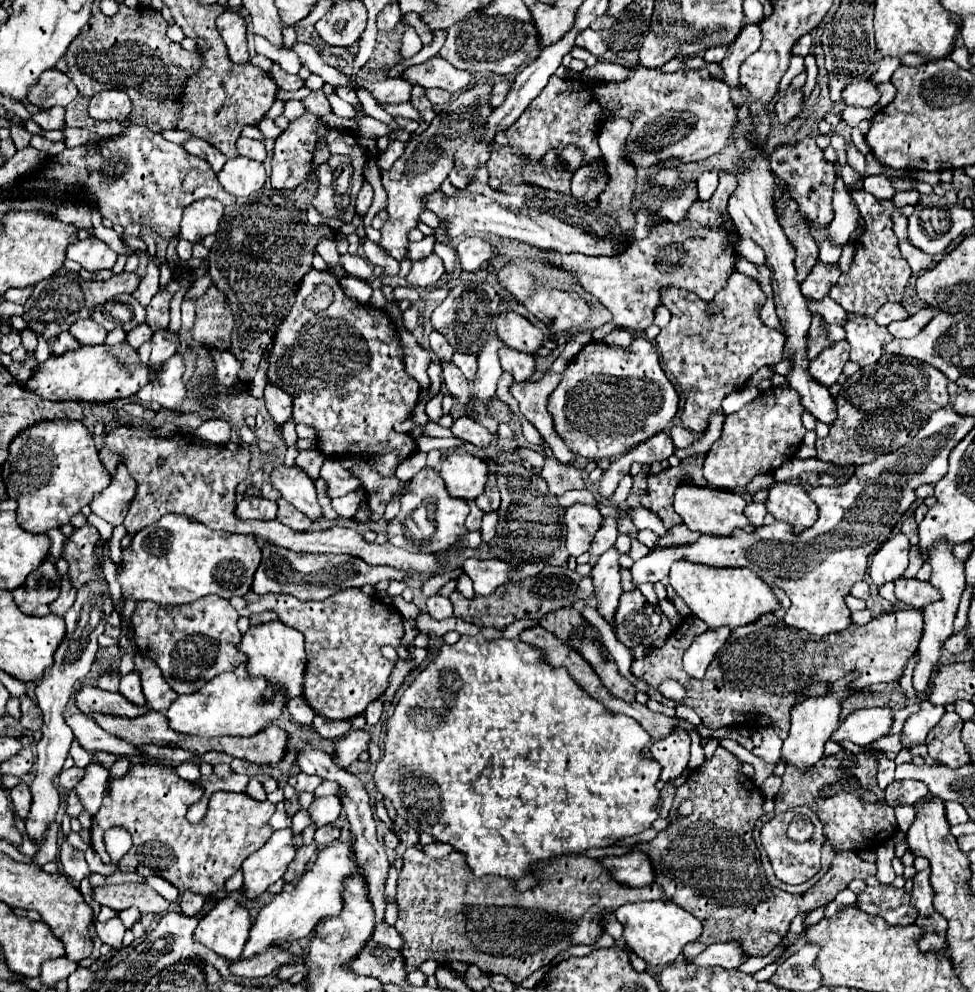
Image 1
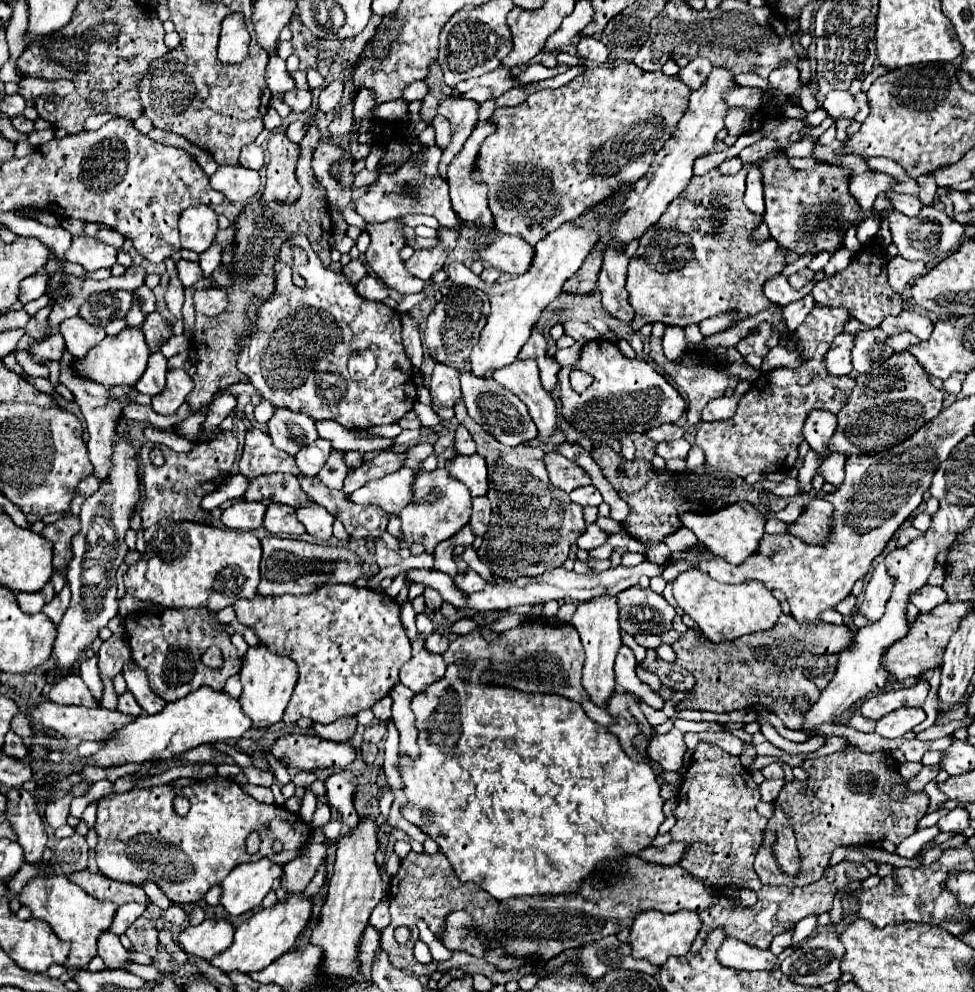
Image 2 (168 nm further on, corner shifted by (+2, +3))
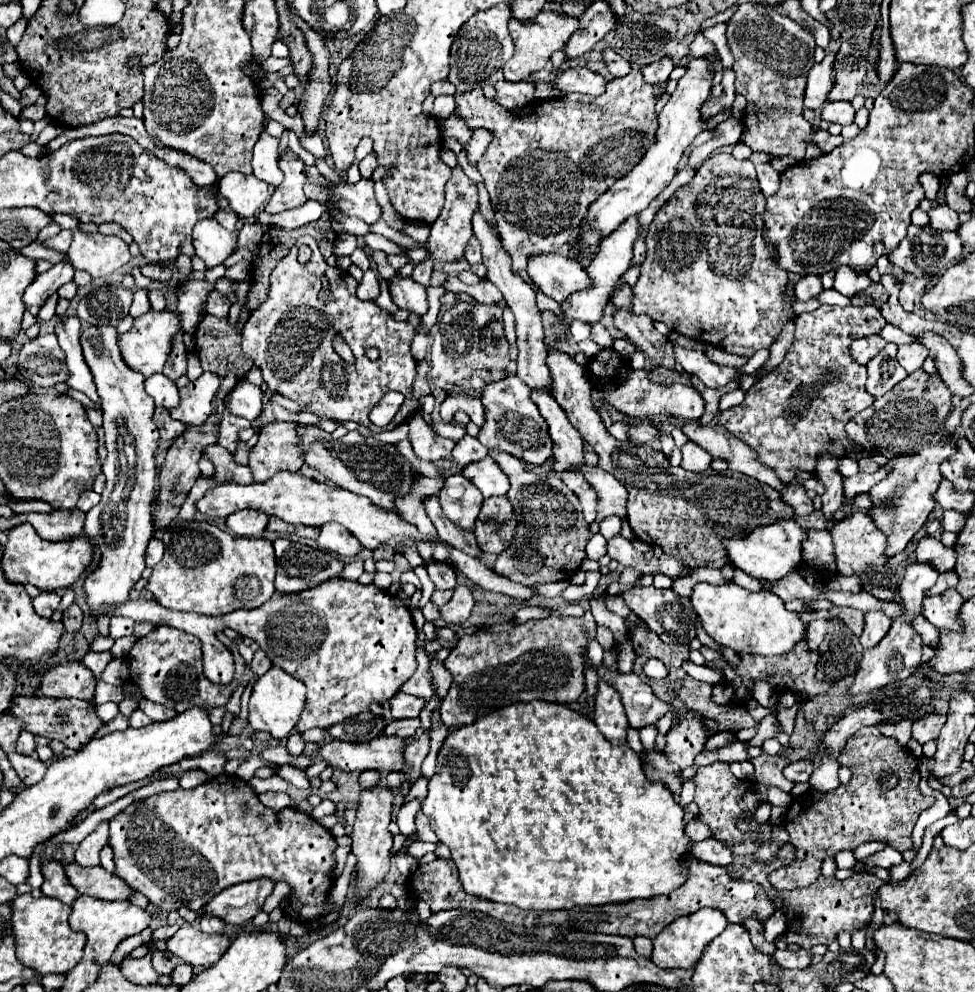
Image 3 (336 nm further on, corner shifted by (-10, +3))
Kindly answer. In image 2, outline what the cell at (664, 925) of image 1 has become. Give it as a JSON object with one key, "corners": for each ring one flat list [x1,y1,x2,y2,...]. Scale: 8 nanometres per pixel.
{"corners":[[656,909,638,911,630,927,632,955,636,955,636,959,648,959,654,965,664,965,672,955,676,957,686,955,698,931,700,931,700,917,694,911,678,911,678,913,662,913]]}

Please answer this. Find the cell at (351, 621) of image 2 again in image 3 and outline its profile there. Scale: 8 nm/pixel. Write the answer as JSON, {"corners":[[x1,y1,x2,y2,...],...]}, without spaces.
{"corners":[[330,579,320,583,318,587,312,587,308,591,300,591,296,595,284,595,274,593,264,607,258,609,244,609,244,611,232,611,228,615,200,615,200,613,186,613,186,611,170,611,156,601,144,601,144,599,128,599,124,603,118,603,114,609,110,609,116,617,128,617,134,621,146,621,154,627,166,625,166,627,178,627,186,633,192,633,200,637,202,643,208,643,212,635,224,629,234,629,242,637,254,639,260,649,266,653,266,657,272,661,272,665,280,667,282,671,294,675,306,685,306,705,298,719,296,731,304,733,308,729,320,727,328,729,334,723,340,723,352,715,358,715,360,711,368,711,372,703,382,703,392,699,392,695,398,693,400,685,412,677,416,671,416,627,412,621,410,609,404,605,402,599,388,595,386,591,380,591,376,585,360,585,356,581,344,581,344,579]]}

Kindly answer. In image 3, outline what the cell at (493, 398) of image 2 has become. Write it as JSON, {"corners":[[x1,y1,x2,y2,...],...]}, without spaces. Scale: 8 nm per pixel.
{"corners":[[506,377,504,381,486,387,482,405,486,411,486,423,476,439,484,447,506,451,508,455,518,457,520,461,530,465,544,465,548,459,554,457,544,417,540,415,536,403,530,399,530,389,518,377]]}

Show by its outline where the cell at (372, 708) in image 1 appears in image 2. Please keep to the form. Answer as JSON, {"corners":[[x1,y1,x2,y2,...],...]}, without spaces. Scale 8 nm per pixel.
{"corners":[[384,697,384,699,376,701,372,705,372,711,374,711,376,721,386,721,390,717,390,707,392,707,392,699,390,697]]}

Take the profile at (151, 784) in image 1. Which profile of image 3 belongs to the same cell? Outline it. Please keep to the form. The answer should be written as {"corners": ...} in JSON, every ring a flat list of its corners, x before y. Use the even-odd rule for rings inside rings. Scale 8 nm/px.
{"corners":[[220,775,190,791,178,787,176,791,154,795,144,801,144,807,156,813,162,823,130,823,134,817,132,813,124,811,110,821,108,845,114,851,116,875,124,879,134,891,140,891,158,909,174,911,186,907,192,911,200,911,200,907,204,907,208,899,212,899,226,887,254,879,270,879,274,883,284,881,290,885,292,891,282,911,294,921,308,923,334,909,330,891,334,885,332,871,336,867,336,841,330,831,318,825,310,815,296,809,282,809,278,823,278,815,272,809,264,807,250,785,236,779,236,775],[242,803,246,803,248,813,240,811]]}

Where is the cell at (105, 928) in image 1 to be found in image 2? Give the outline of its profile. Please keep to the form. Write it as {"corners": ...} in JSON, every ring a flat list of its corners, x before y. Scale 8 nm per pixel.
{"corners":[[102,931,98,937,98,955,104,959,104,965,110,969,120,969,128,961,128,953,122,947,120,939,112,931]]}

